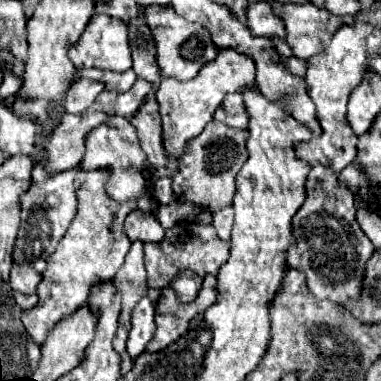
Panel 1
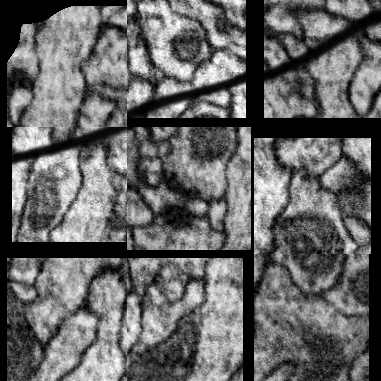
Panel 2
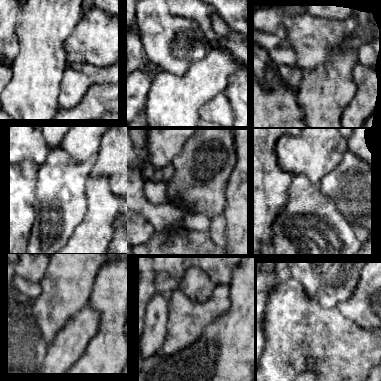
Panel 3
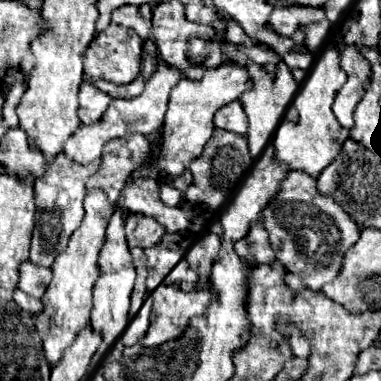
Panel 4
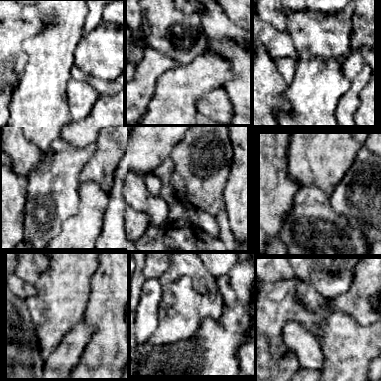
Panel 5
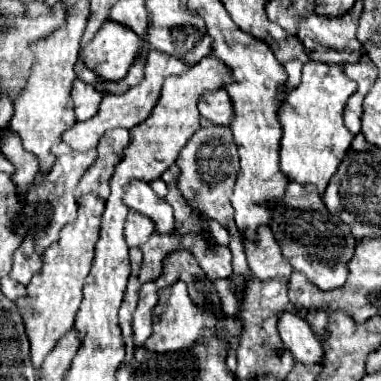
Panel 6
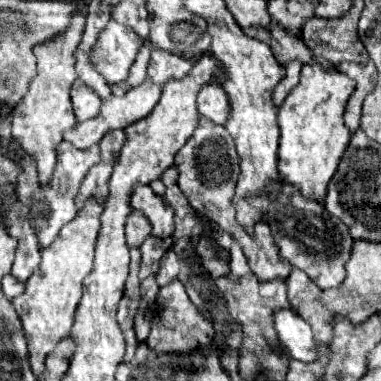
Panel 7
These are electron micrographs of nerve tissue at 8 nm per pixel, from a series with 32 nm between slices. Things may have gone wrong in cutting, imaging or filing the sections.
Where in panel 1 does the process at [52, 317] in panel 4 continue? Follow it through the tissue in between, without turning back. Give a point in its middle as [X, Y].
[95, 247]

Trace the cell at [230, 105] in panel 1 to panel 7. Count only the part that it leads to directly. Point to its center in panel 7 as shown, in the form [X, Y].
[212, 103]

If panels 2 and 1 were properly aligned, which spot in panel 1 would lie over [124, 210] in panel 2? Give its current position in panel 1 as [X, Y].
[119, 235]

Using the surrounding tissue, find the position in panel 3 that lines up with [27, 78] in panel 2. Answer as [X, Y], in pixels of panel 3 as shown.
[7, 56]

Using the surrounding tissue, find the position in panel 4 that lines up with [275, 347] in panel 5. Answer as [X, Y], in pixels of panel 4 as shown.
[265, 338]

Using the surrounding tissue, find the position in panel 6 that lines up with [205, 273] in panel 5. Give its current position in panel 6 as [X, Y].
[201, 279]

